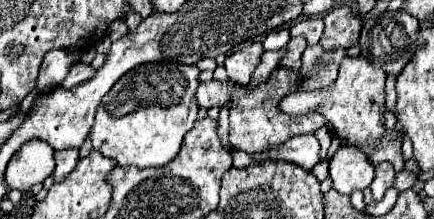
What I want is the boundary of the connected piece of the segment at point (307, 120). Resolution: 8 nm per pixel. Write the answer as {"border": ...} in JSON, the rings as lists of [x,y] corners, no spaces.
{"border":[[[278,66],[276,70],[272,70],[272,76],[260,82],[256,88],[236,86],[236,82],[232,80],[200,82],[198,92],[196,92],[196,102],[198,106],[206,106],[206,109],[209,109],[210,106],[226,106],[226,100],[228,100],[230,102],[230,144],[232,148],[244,150],[248,154],[264,152],[264,150],[272,150],[272,146],[280,146],[282,142],[298,134],[316,132],[318,128],[326,124],[326,118],[318,114],[318,110],[310,110],[308,114],[298,114],[298,116],[290,116],[280,110],[280,98],[302,90],[304,80],[306,78],[300,76],[296,70],[284,70],[282,66]]]}

